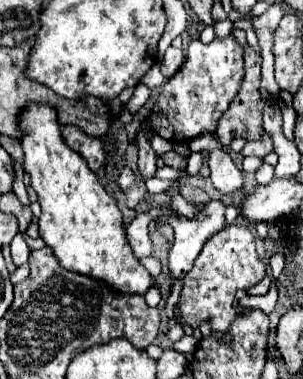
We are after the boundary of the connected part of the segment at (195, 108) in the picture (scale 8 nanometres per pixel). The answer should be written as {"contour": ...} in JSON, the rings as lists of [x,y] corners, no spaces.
{"contour":[[[227,36],[225,40],[215,38],[211,44],[193,40],[187,48],[187,56],[181,70],[159,88],[156,105],[143,124],[148,126],[141,129],[149,141],[158,135],[167,141],[179,143],[192,140],[205,132],[213,132],[221,114],[229,108],[231,98],[235,98],[235,94],[239,92],[241,82],[243,48],[235,42],[233,36]]]}

